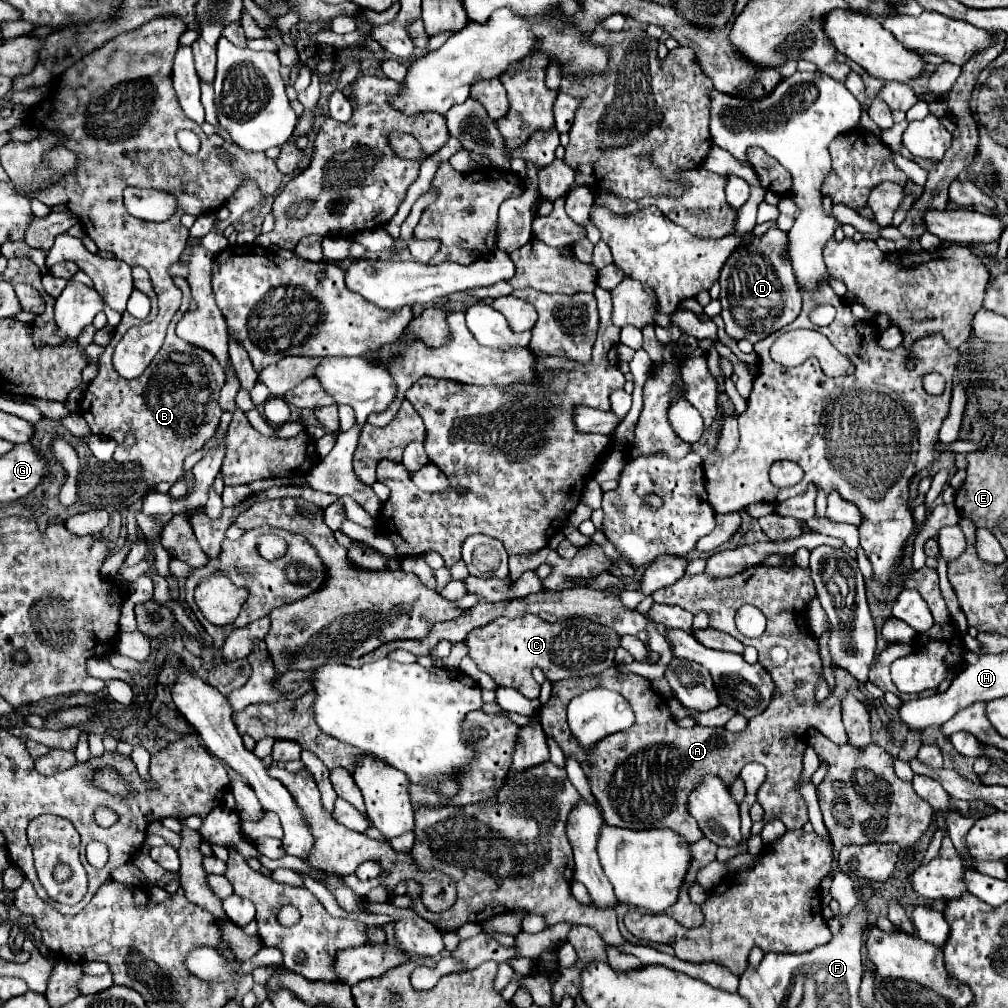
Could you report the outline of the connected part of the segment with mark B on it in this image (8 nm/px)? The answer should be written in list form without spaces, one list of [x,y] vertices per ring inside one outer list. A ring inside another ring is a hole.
[[[174,277],[174,285],[184,293],[182,307],[174,315],[174,321],[170,321],[166,341],[150,367],[140,377],[130,381],[116,373],[112,365],[112,353],[124,335],[126,325],[130,325],[130,321],[124,319],[114,329],[110,345],[98,357],[98,375],[92,379],[80,401],[80,413],[84,415],[90,433],[110,437],[118,443],[114,451],[116,463],[130,463],[130,459],[134,459],[134,463],[142,467],[182,465],[186,455],[202,449],[220,425],[222,409],[218,405],[218,393],[226,375],[222,373],[222,365],[214,361],[212,353],[198,349],[196,345],[190,345],[176,335],[176,323],[190,305],[190,287],[184,277]],[[128,431],[136,437],[136,445],[132,449],[122,447],[124,435]]]

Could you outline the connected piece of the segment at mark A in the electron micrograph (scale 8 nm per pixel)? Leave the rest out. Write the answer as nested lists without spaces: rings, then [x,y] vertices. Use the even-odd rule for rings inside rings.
[[[757,565],[722,581],[714,581],[714,577],[710,577],[708,573],[684,575],[680,581],[676,581],[676,585],[660,589],[652,595],[656,603],[676,605],[690,611],[692,615],[700,611],[708,613],[708,627],[730,633],[744,645],[752,645],[758,651],[758,663],[766,667],[766,671],[772,675],[776,695],[780,697],[774,697],[764,713],[752,717],[742,733],[730,733],[724,727],[712,729],[702,725],[682,729],[676,719],[672,719],[666,697],[658,695],[658,691],[648,679],[634,673],[622,675],[616,671],[616,667],[606,669],[598,677],[574,677],[552,685],[552,697],[540,715],[542,727],[550,737],[554,737],[558,745],[566,747],[564,743],[572,743],[572,749],[566,751],[572,751],[568,755],[576,757],[584,773],[590,777],[588,781],[592,787],[592,795],[596,797],[604,821],[608,825],[626,829],[670,827],[682,837],[686,837],[688,843],[696,843],[704,835],[694,817],[690,817],[686,811],[688,793],[692,791],[692,787],[708,773],[722,777],[730,785],[740,775],[740,769],[746,763],[756,761],[762,763],[768,771],[766,781],[758,789],[758,803],[764,809],[762,823],[780,819],[786,829],[802,829],[802,825],[808,821],[808,807],[798,791],[798,781],[804,771],[800,769],[800,765],[802,751],[806,747],[806,729],[814,727],[830,741],[842,745],[848,741],[840,717],[840,699],[844,691],[850,689],[864,705],[872,705],[870,701],[866,701],[866,697],[862,697],[858,681],[850,677],[850,673],[844,673],[844,679],[838,679],[838,687],[832,697],[828,697],[820,705],[814,701],[814,691],[818,687],[822,671],[818,643],[812,637],[806,619],[806,605],[814,597],[816,589],[810,579],[810,571]],[[746,603],[756,605],[768,619],[766,631],[756,639],[744,637],[734,625],[734,613]],[[594,687],[606,687],[622,693],[630,701],[636,713],[636,721],[628,731],[614,733],[612,737],[606,737],[596,743],[590,757],[594,767],[588,767],[588,763],[584,763],[580,747],[576,745],[576,739],[570,735],[566,721],[566,705],[570,703],[570,699],[574,699],[574,695],[580,695]]]

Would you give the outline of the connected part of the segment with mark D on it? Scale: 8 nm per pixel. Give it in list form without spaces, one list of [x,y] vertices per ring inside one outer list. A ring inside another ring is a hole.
[[[770,227],[762,237],[754,237],[752,243],[748,247],[740,247],[736,249],[730,259],[726,261],[722,273],[720,273],[720,303],[722,303],[722,319],[726,325],[726,333],[730,337],[734,337],[736,341],[740,339],[748,339],[750,343],[758,343],[762,339],[766,339],[768,335],[772,335],[774,331],[786,327],[788,323],[792,323],[802,307],[802,295],[794,277],[792,267],[786,263],[784,253],[786,253],[786,241],[788,235],[782,233],[776,227]]]

